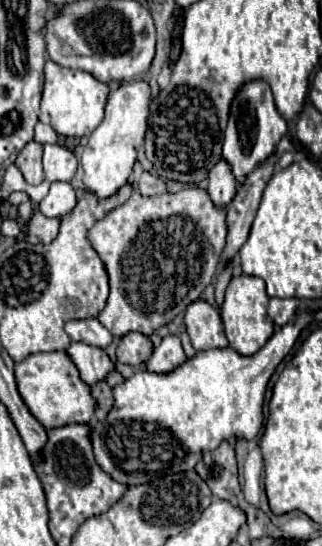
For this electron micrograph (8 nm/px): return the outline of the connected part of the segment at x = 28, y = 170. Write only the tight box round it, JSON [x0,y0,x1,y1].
[16,142,44,178]

